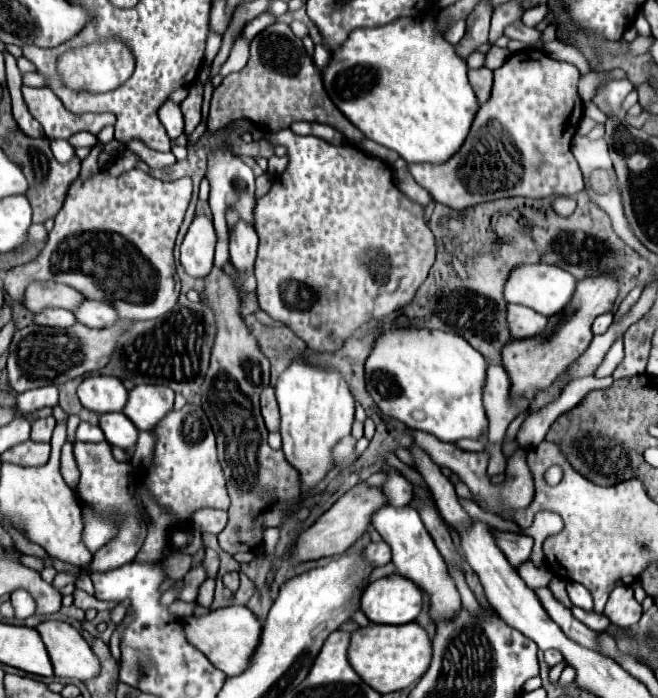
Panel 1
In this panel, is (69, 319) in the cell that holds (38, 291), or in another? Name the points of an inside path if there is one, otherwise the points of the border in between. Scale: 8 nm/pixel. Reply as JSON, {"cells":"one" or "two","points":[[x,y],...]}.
{"cells":"two","points":[[34,314],[38,314],[39,312],[42,312],[43,310],[49,308],[62,308],[65,310],[70,310],[71,312],[75,313]]}

